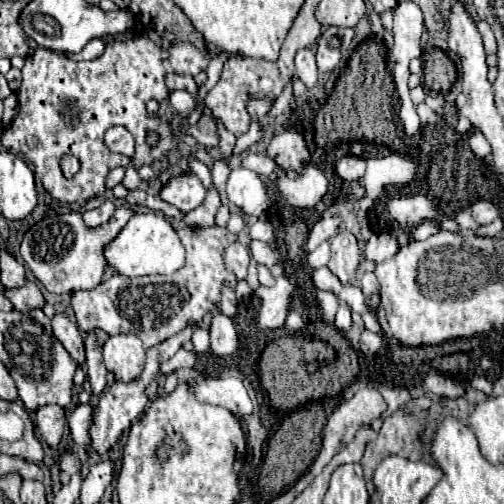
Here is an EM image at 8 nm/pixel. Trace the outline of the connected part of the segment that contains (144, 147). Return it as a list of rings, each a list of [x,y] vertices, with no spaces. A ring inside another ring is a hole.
[[[147,36],[109,40],[105,52],[89,62],[73,62],[53,50],[37,48],[25,58],[21,70],[23,82],[17,92],[19,110],[13,124],[3,132],[3,146],[11,152],[23,154],[23,158],[35,166],[35,172],[41,174],[43,188],[53,198],[67,204],[83,204],[105,192],[105,176],[109,170],[119,164],[123,168],[129,164],[127,156],[107,150],[101,142],[103,134],[111,126],[123,124],[137,142],[137,168],[151,164],[155,158],[163,158],[171,150],[171,126],[161,118],[151,118],[145,112],[145,106],[149,100],[161,102],[169,96],[165,86],[167,72],[195,76],[201,70],[207,70],[209,62],[211,56],[191,42],[177,42],[165,50]],[[149,132],[159,136],[155,146],[145,142]],[[63,154],[73,154],[81,160],[81,170],[71,180],[59,170],[59,158]]]

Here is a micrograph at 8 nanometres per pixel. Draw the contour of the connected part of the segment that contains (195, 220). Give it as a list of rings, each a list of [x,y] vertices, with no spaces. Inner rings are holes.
[[[211,184],[211,186],[207,188],[207,198],[205,198],[205,202],[203,202],[199,208],[187,212],[187,214],[183,216],[183,220],[185,220],[187,226],[201,226],[201,228],[213,226],[213,224],[215,224],[215,214],[217,214],[219,208],[221,208],[221,198],[219,198],[217,188]]]

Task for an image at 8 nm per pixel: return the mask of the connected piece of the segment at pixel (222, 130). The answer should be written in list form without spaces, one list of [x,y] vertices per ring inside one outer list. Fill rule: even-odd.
[[[217,122],[217,136],[219,136],[219,154],[223,158],[227,158],[235,146],[235,136],[219,122]]]

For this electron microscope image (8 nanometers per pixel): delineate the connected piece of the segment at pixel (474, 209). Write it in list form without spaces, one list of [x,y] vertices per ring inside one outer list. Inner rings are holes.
[[[479,200],[471,206],[471,214],[473,218],[479,222],[479,224],[491,224],[493,220],[499,218],[499,210],[493,202],[487,202],[487,200]]]

